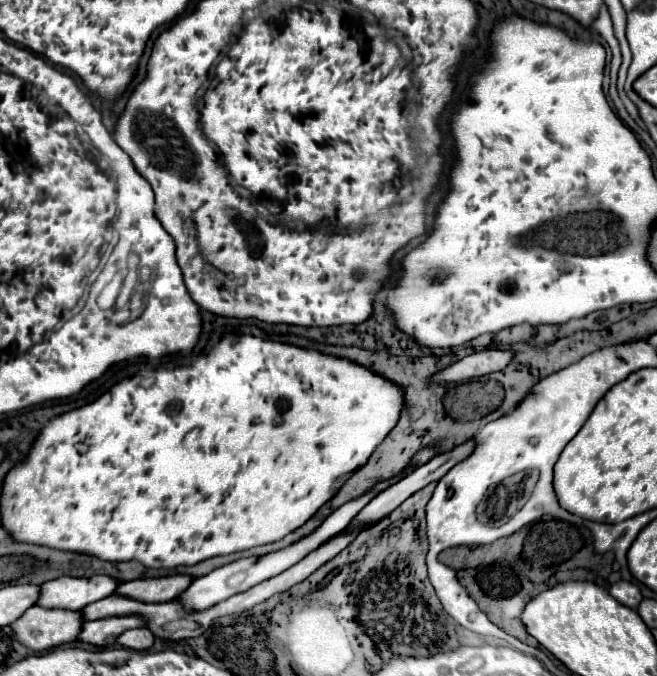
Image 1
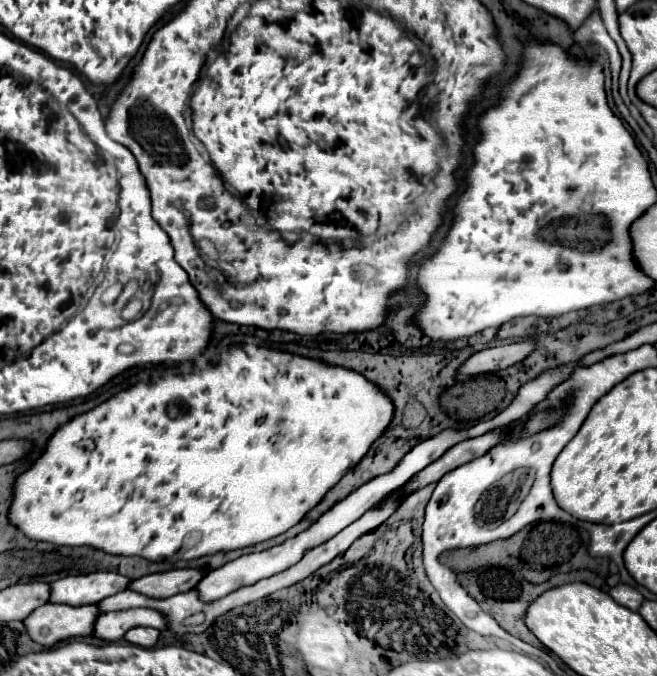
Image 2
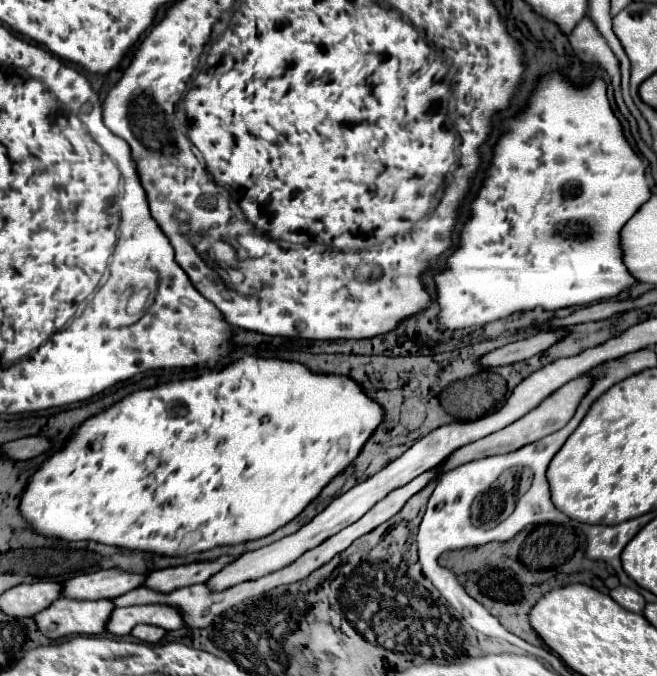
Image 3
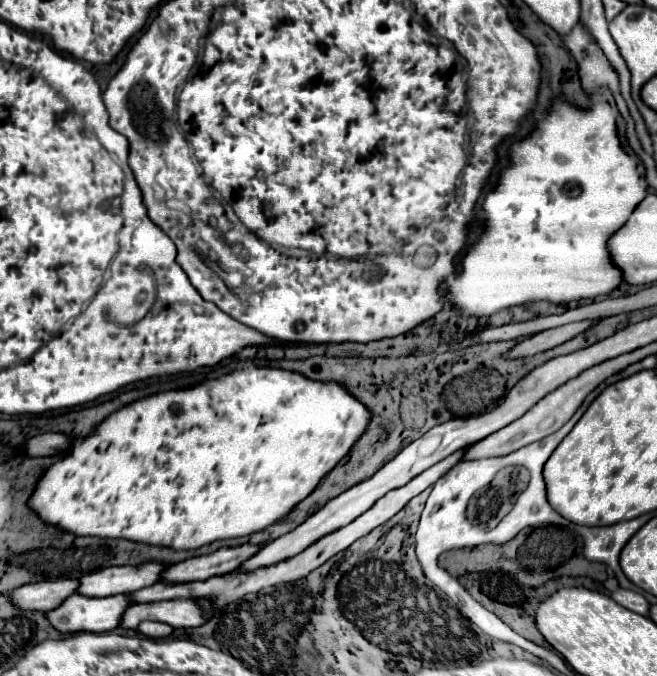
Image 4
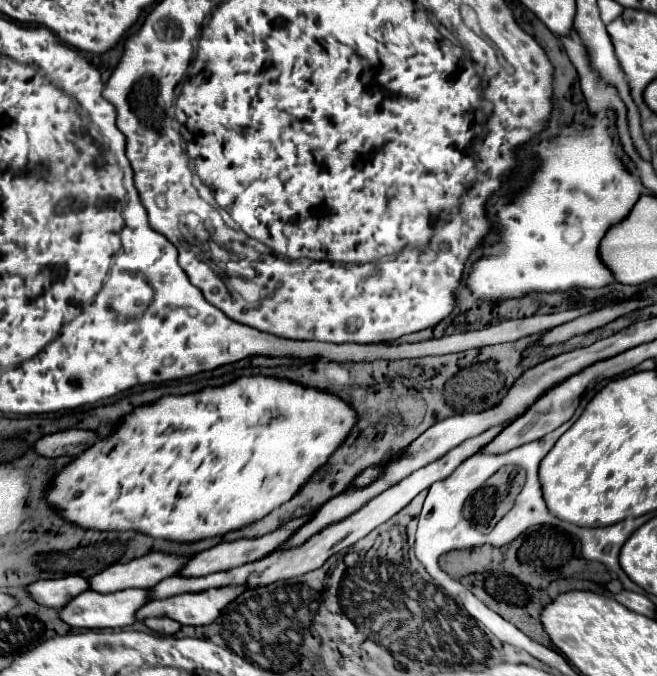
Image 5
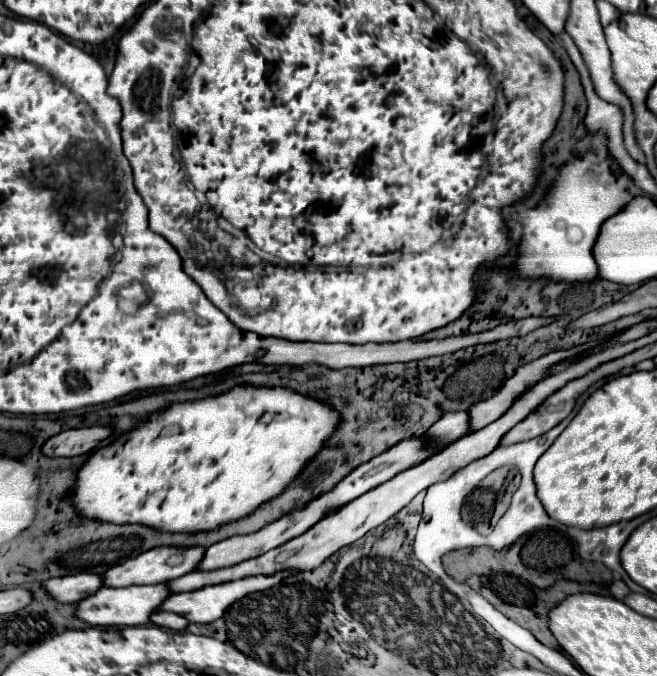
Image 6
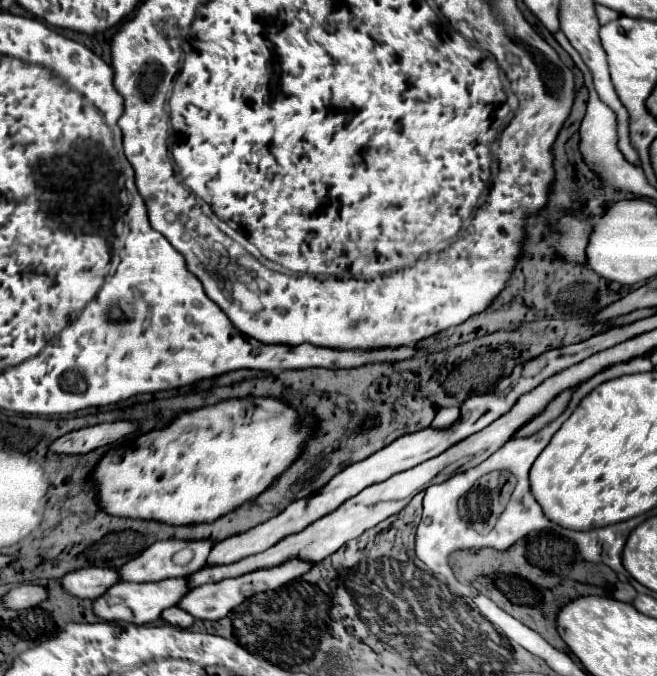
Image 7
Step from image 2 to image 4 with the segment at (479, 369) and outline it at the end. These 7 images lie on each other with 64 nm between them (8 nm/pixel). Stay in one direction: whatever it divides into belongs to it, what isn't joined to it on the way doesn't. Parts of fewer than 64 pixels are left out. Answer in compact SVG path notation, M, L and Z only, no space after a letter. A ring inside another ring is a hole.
M574 322L574 324L566 324L566 326L558 326L558 328L552 328L552 330L544 330L540 334L534 334L534 336L528 336L526 340L518 342L510 352L504 354L504 358L508 360L514 360L514 358L526 358L526 356L534 356L538 352L544 352L544 350L550 350L570 338L574 338L576 334L584 332L588 326L592 326L594 322Z

